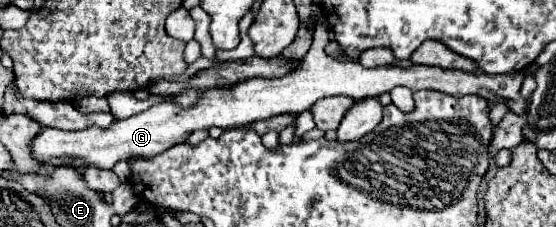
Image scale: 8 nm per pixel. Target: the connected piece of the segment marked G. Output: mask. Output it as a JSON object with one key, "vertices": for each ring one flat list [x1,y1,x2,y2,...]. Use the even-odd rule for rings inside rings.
{"vertices":[[325,16,317,18,313,44,309,52,303,56,301,64,283,78,249,78,247,82,239,82,229,88,215,88,207,90,203,98,191,108,181,110,171,102,163,102,159,106,153,106,141,114,129,116,125,120,115,120,109,128,91,126,81,132,67,132,59,128,41,128,41,132,31,140,31,156,45,164,51,158,77,158,83,160,85,166,97,166,97,168,113,168,121,160,131,158,153,158,155,154,161,154,181,142,185,142,193,132,197,130,209,130,213,126,219,126,223,130,227,128,243,128,257,120,267,120,279,114,301,114,305,110,311,110,311,106,329,96,351,96,355,100,365,100,371,96,381,96,383,92,393,90,395,86,407,86,413,92,417,90,441,90,451,96,465,96,465,94,477,94,487,98,489,102,505,102,515,114,523,114,527,108,527,100,521,98,519,88,523,82,523,74,469,74,463,70,445,70,435,66,423,66,413,64,409,68,401,66,375,66,365,68,359,62,339,62,325,54,325,46,329,42,329,22]]}

